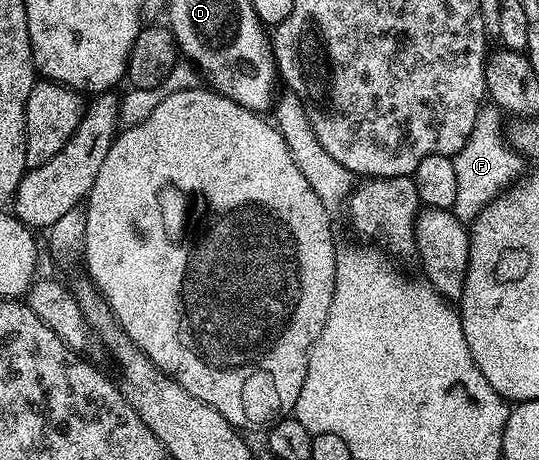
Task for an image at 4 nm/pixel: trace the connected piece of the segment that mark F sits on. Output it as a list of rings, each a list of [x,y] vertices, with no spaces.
[[[483,104],[476,114],[475,125],[467,144],[452,157],[457,184],[452,212],[461,221],[472,221],[475,215],[522,173],[522,155],[507,145],[501,118],[503,114],[497,106]]]

